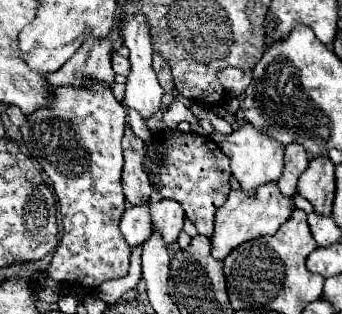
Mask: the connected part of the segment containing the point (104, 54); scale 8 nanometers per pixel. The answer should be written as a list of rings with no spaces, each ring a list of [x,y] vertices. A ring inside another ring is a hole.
[[[88,38],[82,48],[58,70],[46,76],[50,90],[58,86],[84,86],[86,80],[102,82],[104,86],[112,86],[114,70],[110,64],[112,46],[108,40]]]

